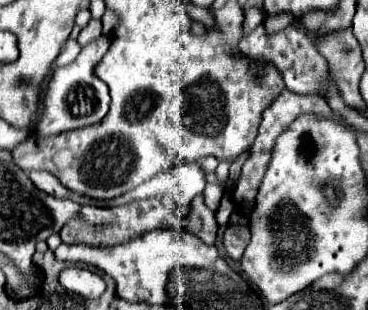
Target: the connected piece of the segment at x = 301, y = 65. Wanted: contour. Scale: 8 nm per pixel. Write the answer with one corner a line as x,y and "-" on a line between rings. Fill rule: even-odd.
258,25
250,35
246,35
240,41
238,47
248,57
266,57
268,61
272,61
282,73
286,89
294,93
320,93
320,87
326,81
326,75
328,75
326,59
318,53
318,49
314,49
314,45
310,45
310,39
294,27
286,27
284,31
272,37
266,37
264,25

